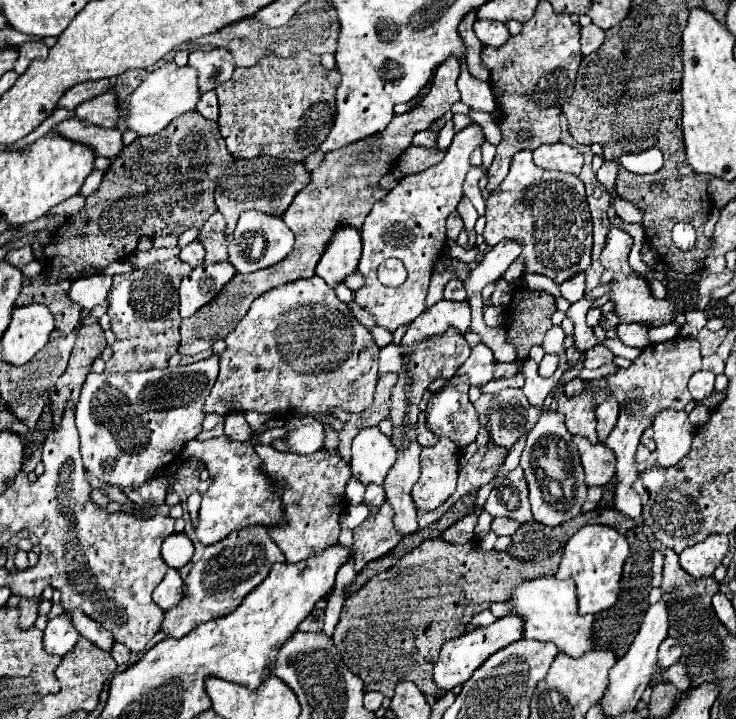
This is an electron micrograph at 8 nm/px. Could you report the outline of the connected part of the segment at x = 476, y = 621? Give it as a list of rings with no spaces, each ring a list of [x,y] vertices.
[[[481,611],[481,613],[475,613],[475,617],[471,619],[471,625],[483,627],[483,625],[491,625],[495,621],[497,621],[497,617],[491,611]]]

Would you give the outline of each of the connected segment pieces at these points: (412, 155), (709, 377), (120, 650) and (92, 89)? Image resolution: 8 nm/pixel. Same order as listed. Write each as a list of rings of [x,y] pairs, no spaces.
[[[409,147],[397,161],[397,169],[403,175],[411,175],[411,173],[419,173],[435,163],[439,163],[439,159],[443,159],[441,151],[433,149],[425,149],[425,147]]]
[[[697,371],[695,375],[691,375],[689,379],[689,391],[693,395],[695,401],[709,397],[713,393],[713,383],[715,383],[715,375],[711,371]]]
[[[115,641],[109,653],[111,653],[111,657],[113,657],[119,665],[123,665],[123,663],[127,663],[127,659],[129,659],[129,653],[131,653],[131,651],[129,651],[125,645],[121,645],[119,641]]]
[[[99,79],[99,81],[87,81],[87,83],[79,83],[75,87],[71,87],[69,91],[63,93],[63,97],[59,99],[57,107],[63,107],[63,109],[69,109],[73,111],[77,105],[81,105],[83,101],[89,101],[93,97],[97,97],[99,93],[107,91],[111,87],[111,81],[109,79]]]

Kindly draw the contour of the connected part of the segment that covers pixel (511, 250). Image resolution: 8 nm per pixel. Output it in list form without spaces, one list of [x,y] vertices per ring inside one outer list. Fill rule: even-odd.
[[[501,241],[499,245],[491,247],[489,253],[485,253],[483,261],[479,265],[475,265],[469,271],[469,277],[463,281],[465,291],[467,291],[465,303],[469,303],[469,299],[473,295],[481,293],[487,285],[491,285],[499,277],[503,277],[503,273],[517,259],[517,255],[519,255],[519,245],[515,245],[515,241]]]

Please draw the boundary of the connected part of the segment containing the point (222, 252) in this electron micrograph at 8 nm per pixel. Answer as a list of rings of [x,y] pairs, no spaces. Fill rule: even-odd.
[[[217,211],[213,213],[213,217],[201,227],[199,231],[199,243],[203,243],[207,255],[205,255],[205,263],[219,263],[219,261],[227,261],[229,253],[229,241],[225,237],[225,219],[223,215]]]

